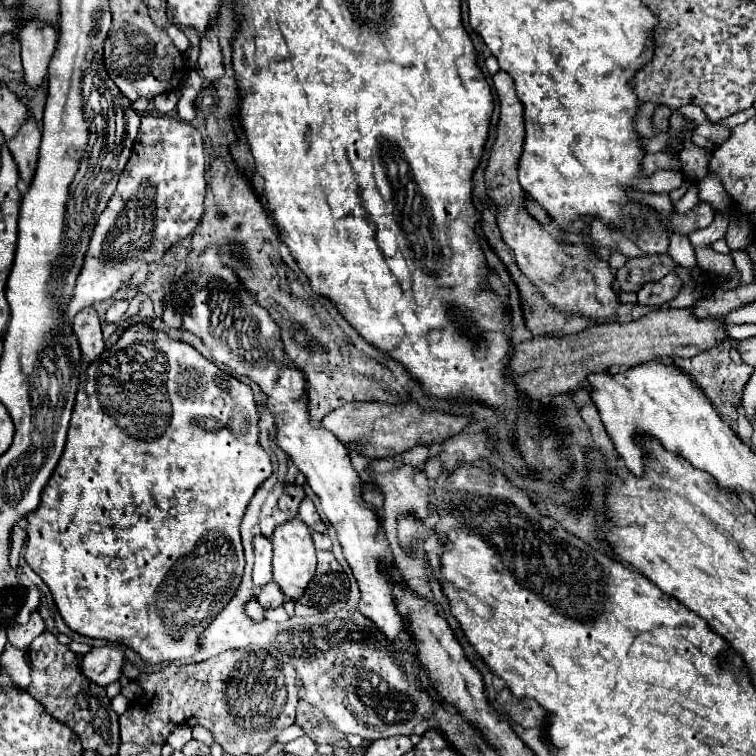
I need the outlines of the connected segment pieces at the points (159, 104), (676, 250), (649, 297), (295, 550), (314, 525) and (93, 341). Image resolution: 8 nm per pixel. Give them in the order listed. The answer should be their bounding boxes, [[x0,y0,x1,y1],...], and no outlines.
[[155,91,181,115],[667,235,697,274],[637,273,682,307],[271,517,317,599],[299,497,327,533],[73,307,105,365]]

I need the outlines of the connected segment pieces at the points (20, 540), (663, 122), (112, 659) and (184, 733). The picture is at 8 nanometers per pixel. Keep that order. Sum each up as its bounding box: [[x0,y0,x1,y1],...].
[[9,525,26,571],[653,105,671,131],[79,647,123,687],[167,727,191,751]]

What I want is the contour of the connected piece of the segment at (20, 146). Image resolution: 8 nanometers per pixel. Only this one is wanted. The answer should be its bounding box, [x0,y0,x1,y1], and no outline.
[7,113,41,183]

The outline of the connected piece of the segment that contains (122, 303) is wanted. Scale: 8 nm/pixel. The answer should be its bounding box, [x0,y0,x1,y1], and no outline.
[105,299,129,323]

